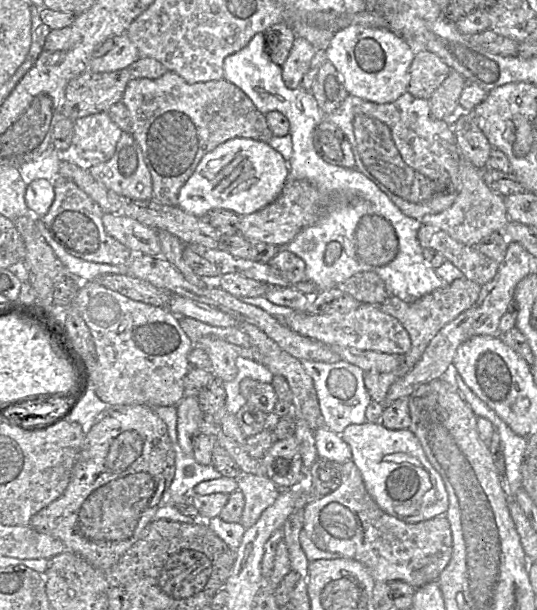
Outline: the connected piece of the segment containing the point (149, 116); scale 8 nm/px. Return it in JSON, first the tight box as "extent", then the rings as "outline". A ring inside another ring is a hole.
{"extent":[121,71,273,207],"outline":[[[167,71],[157,79],[131,78],[121,102],[130,114],[129,133],[139,145],[151,174],[153,199],[167,206],[177,207],[181,187],[194,173],[200,160],[220,144],[234,138],[269,143],[273,136],[265,115],[258,111],[241,89],[224,78],[188,84],[172,71]]]}

